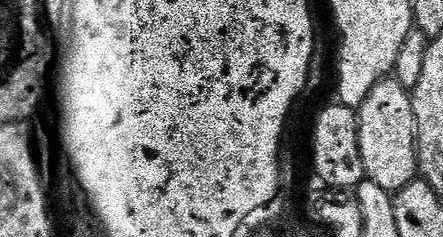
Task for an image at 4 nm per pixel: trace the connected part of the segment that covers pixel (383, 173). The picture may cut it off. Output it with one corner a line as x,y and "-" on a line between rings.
389,76
370,88
370,96
358,108
358,144
362,152
364,177
378,188
395,192
417,181
416,117
411,93

